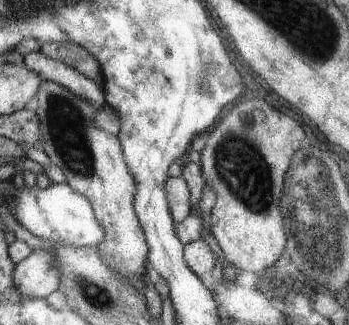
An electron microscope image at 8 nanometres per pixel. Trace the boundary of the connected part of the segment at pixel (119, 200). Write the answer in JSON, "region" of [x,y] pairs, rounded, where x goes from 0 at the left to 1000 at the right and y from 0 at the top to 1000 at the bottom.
{"region":[[[152,249],[112,255],[92,326],[109,363],[115,455],[181,529],[186,566],[255,618],[278,686],[301,705],[295,742],[272,763],[284,791],[375,877],[410,880],[410,843],[424,825],[421,760],[381,649],[387,563],[364,523],[335,415],[278,397],[266,385],[278,335]]]}

